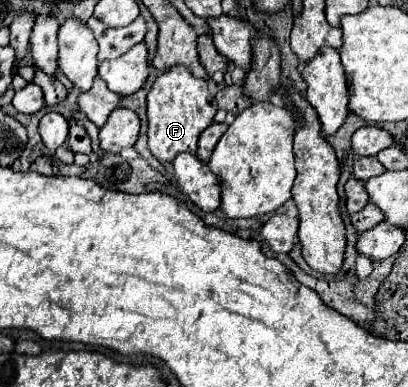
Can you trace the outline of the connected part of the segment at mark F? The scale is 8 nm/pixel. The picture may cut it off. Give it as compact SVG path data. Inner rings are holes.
M171 68L157 76L147 96L147 118L149 118L149 150L163 164L169 166L177 154L197 154L197 142L201 132L213 122L219 106L215 96L209 92L209 84L191 76L187 68Z

